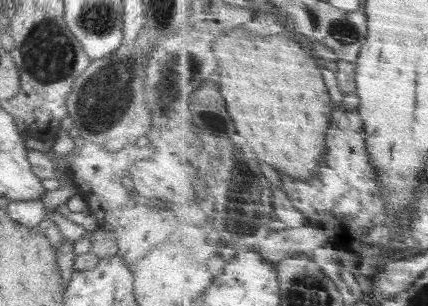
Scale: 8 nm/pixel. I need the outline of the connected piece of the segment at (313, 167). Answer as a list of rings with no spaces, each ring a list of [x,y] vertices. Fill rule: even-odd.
[[[235,28],[233,32],[217,38],[217,56],[221,56],[223,94],[229,102],[229,112],[237,122],[239,132],[249,138],[257,156],[297,180],[315,180],[315,172],[321,170],[328,154],[328,132],[337,108],[323,78],[323,70],[310,49],[288,33],[261,38],[243,28]]]

